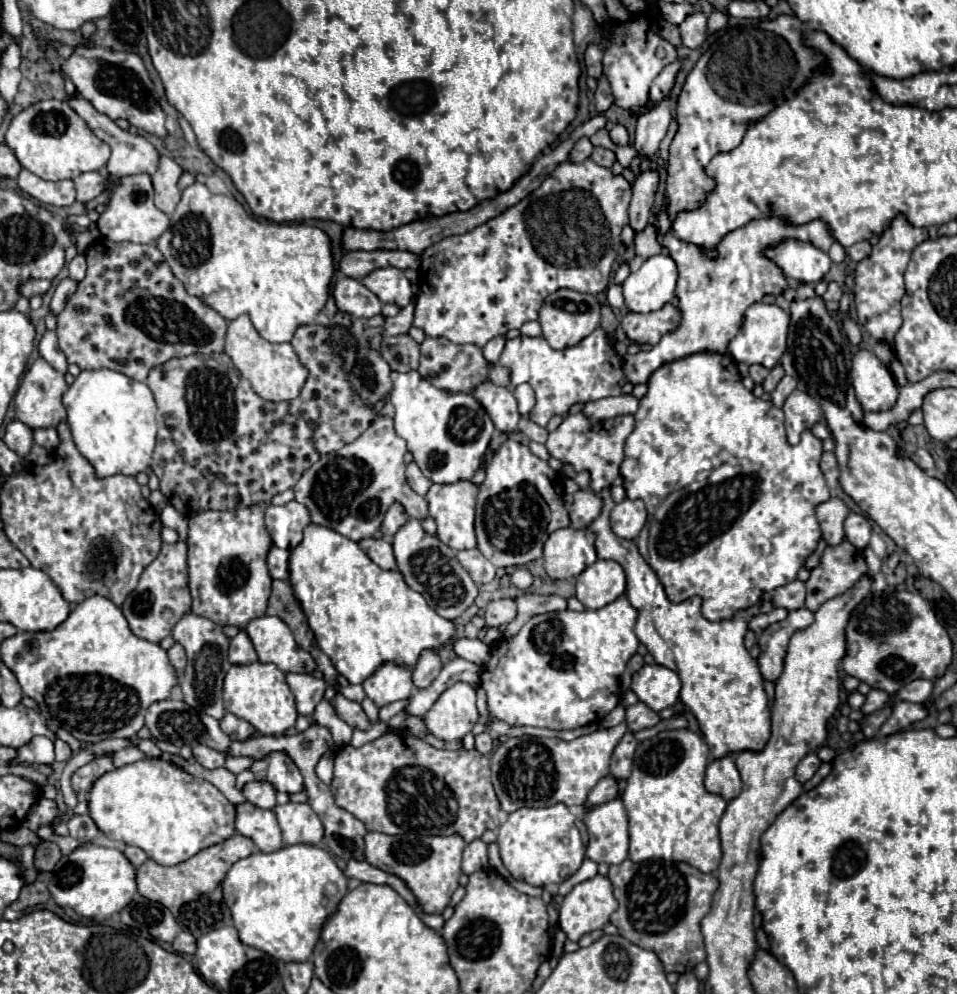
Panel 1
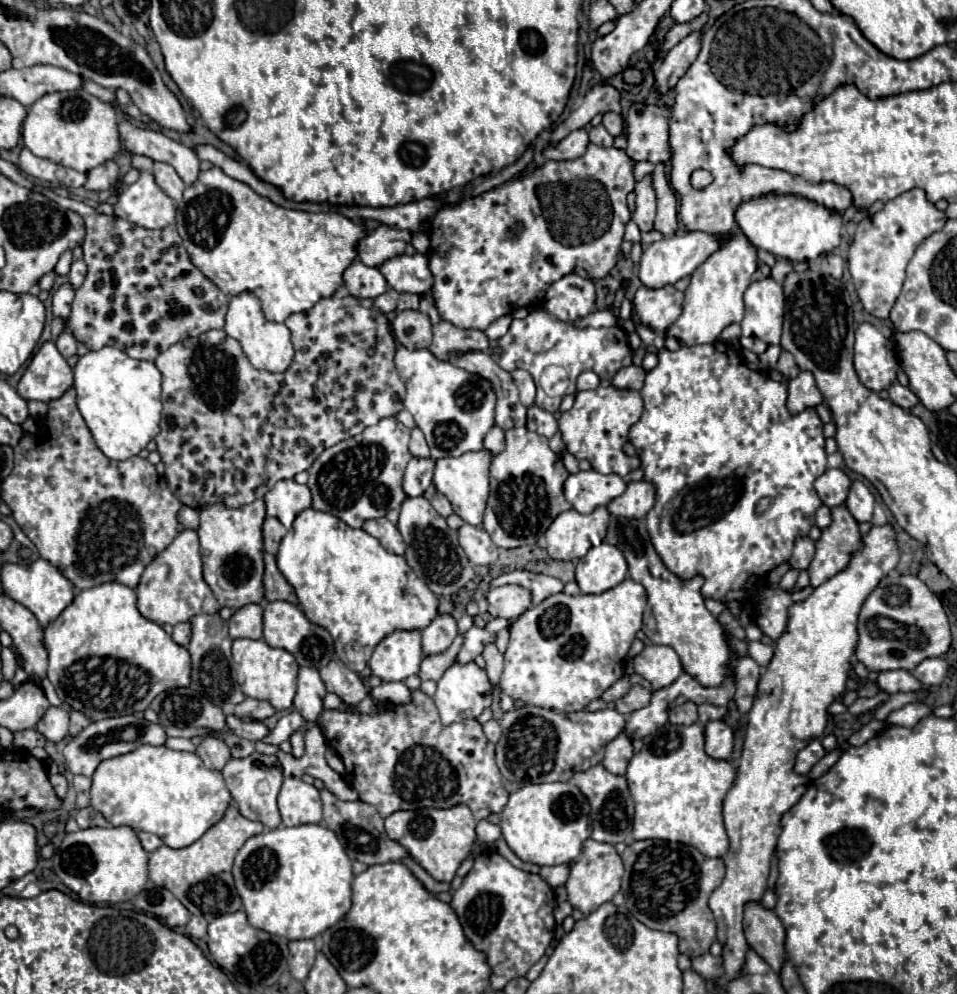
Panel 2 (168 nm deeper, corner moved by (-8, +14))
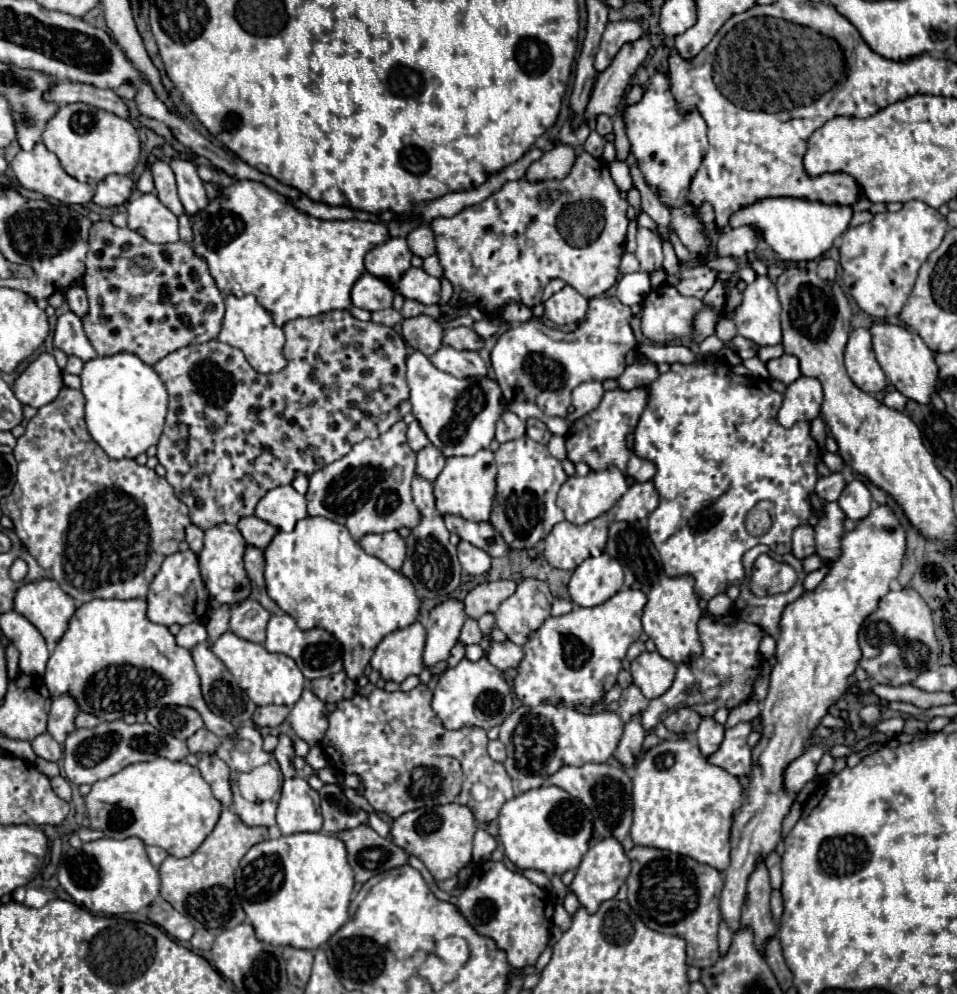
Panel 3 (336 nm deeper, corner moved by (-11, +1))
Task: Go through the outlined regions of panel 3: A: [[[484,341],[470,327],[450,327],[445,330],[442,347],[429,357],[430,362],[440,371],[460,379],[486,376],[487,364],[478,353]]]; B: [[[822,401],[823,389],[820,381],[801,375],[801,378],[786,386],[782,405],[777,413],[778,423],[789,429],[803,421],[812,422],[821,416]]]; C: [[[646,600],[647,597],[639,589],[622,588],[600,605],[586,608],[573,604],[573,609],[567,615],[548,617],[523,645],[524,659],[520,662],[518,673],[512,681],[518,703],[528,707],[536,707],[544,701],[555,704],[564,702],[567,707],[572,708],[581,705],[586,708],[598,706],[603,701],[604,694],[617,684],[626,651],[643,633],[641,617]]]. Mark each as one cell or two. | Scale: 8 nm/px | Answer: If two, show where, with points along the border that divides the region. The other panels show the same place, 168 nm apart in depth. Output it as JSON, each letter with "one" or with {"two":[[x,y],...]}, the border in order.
{"A":{"two":[[443,344],[449,344],[457,349],[469,349],[477,352]]},"B":"one","C":"one"}

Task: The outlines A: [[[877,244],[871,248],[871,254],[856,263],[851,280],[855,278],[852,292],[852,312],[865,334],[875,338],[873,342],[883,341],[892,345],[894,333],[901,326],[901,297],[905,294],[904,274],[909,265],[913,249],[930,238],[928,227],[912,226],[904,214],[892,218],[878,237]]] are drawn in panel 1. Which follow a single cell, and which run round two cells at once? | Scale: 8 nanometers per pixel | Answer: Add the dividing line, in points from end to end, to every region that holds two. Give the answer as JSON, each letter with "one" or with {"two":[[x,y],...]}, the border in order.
{"A":"one"}

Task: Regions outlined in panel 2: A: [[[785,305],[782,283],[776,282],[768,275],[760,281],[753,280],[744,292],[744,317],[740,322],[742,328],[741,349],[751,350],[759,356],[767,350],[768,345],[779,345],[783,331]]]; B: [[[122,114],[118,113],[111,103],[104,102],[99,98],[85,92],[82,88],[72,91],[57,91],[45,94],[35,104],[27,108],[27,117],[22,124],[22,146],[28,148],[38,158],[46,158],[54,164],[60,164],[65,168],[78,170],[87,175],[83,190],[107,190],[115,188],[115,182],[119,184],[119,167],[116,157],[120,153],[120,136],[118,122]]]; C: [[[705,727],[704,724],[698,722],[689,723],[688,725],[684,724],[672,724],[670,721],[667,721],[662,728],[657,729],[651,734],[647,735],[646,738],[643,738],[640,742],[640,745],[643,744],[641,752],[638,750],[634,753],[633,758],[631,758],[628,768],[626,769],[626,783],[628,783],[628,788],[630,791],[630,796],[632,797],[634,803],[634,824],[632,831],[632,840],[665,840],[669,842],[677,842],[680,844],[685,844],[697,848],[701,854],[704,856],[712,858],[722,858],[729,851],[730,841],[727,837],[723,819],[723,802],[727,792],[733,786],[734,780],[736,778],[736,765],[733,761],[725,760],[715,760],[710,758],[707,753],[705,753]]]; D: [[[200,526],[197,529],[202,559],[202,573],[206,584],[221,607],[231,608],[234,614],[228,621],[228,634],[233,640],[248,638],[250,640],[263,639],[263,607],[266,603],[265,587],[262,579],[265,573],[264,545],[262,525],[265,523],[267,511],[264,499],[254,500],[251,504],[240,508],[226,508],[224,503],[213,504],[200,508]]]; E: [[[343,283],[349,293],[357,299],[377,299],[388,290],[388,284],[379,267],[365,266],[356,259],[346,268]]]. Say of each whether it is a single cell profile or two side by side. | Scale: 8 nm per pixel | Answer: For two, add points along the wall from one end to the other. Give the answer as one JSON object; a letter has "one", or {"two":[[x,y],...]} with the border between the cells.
{"A":{"two":[[742,337],[753,336],[762,339],[768,344]]},"B":{"two":[[115,159],[108,159],[85,172]]},"C":"one","D":{"two":[[263,605],[261,603],[246,603],[234,611]]},"E":"one"}

